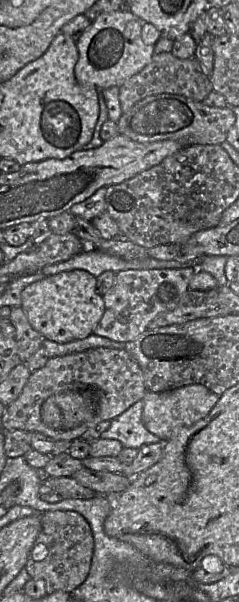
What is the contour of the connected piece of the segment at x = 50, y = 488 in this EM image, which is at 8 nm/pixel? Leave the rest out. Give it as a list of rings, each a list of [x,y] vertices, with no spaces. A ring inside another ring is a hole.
[[[52,477],[44,479],[39,488],[39,497],[49,503],[66,499],[90,499],[97,492],[78,483],[73,477]]]

